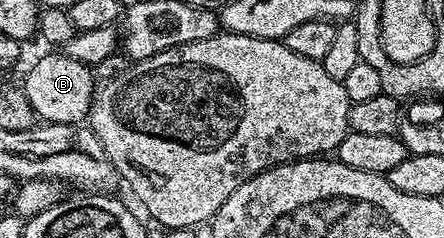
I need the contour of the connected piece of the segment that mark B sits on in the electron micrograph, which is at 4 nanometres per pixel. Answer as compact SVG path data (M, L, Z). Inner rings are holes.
M51 52L31 66L27 79L21 83L23 95L29 100L36 119L47 124L66 122L79 124L90 115L97 97L97 79L92 67L73 60L66 52Z

